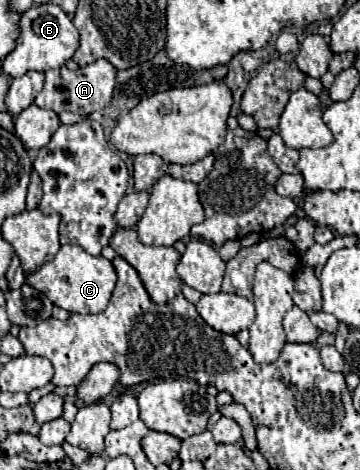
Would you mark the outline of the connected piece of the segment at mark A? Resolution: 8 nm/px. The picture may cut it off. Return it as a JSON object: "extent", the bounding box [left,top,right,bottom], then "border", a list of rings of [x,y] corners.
{"extent":[34,60,116,116],"border":[[[96,60],[78,70],[68,70],[66,66],[62,66],[46,72],[44,90],[36,97],[34,103],[39,107],[45,107],[46,102],[46,108],[54,110],[56,114],[68,110],[80,116],[88,116],[96,110],[102,110],[108,104],[108,100],[112,100],[114,86],[116,86],[116,68],[108,60]]]}

